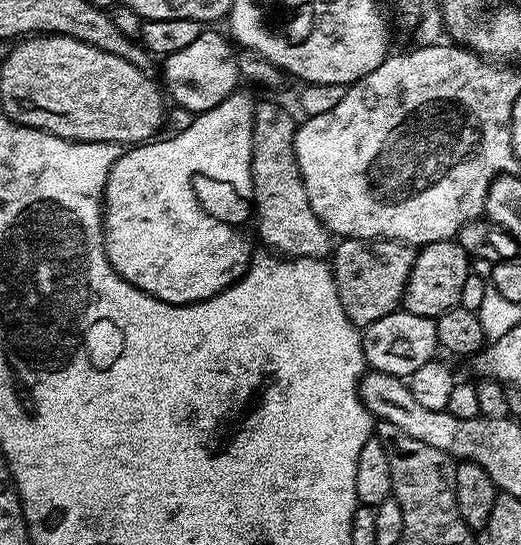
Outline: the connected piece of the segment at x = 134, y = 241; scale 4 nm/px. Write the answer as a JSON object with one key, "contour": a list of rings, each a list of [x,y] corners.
{"contour":[[[237,90],[227,96],[221,104],[210,110],[193,115],[192,120],[177,136],[168,136],[165,140],[153,139],[129,147],[121,151],[120,156],[114,162],[114,166],[108,175],[108,181],[104,187],[104,199],[102,211],[104,214],[104,249],[108,255],[108,261],[113,270],[123,280],[130,282],[138,290],[158,298],[162,302],[171,304],[197,304],[200,300],[208,300],[216,296],[223,288],[244,277],[244,271],[248,269],[254,255],[254,205],[252,202],[252,119],[256,113],[257,101],[243,90]]]}

